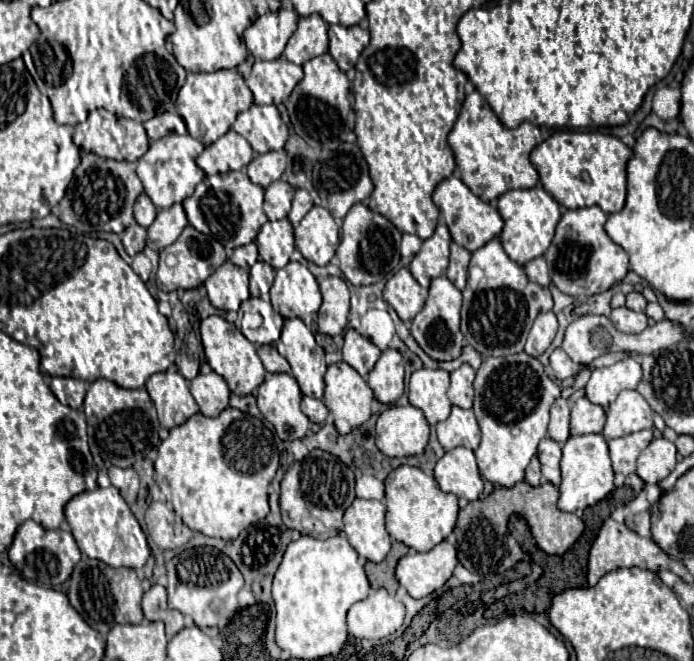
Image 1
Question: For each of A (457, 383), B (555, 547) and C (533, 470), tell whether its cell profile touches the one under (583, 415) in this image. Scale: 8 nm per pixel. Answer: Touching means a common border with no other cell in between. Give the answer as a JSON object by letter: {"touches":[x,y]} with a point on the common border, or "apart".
{"A":"apart","B":"apart","C":"apart"}

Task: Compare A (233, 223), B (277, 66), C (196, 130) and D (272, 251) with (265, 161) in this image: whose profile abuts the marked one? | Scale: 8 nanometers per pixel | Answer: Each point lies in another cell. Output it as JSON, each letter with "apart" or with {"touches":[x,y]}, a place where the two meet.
{"A":{"touches":[253,181]},"B":"apart","C":"apart","D":"apart"}

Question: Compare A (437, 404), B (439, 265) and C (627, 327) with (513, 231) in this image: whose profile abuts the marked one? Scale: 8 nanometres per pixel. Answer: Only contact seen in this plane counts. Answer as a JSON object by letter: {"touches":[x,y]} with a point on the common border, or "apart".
{"A":"apart","B":"apart","C":"apart"}

